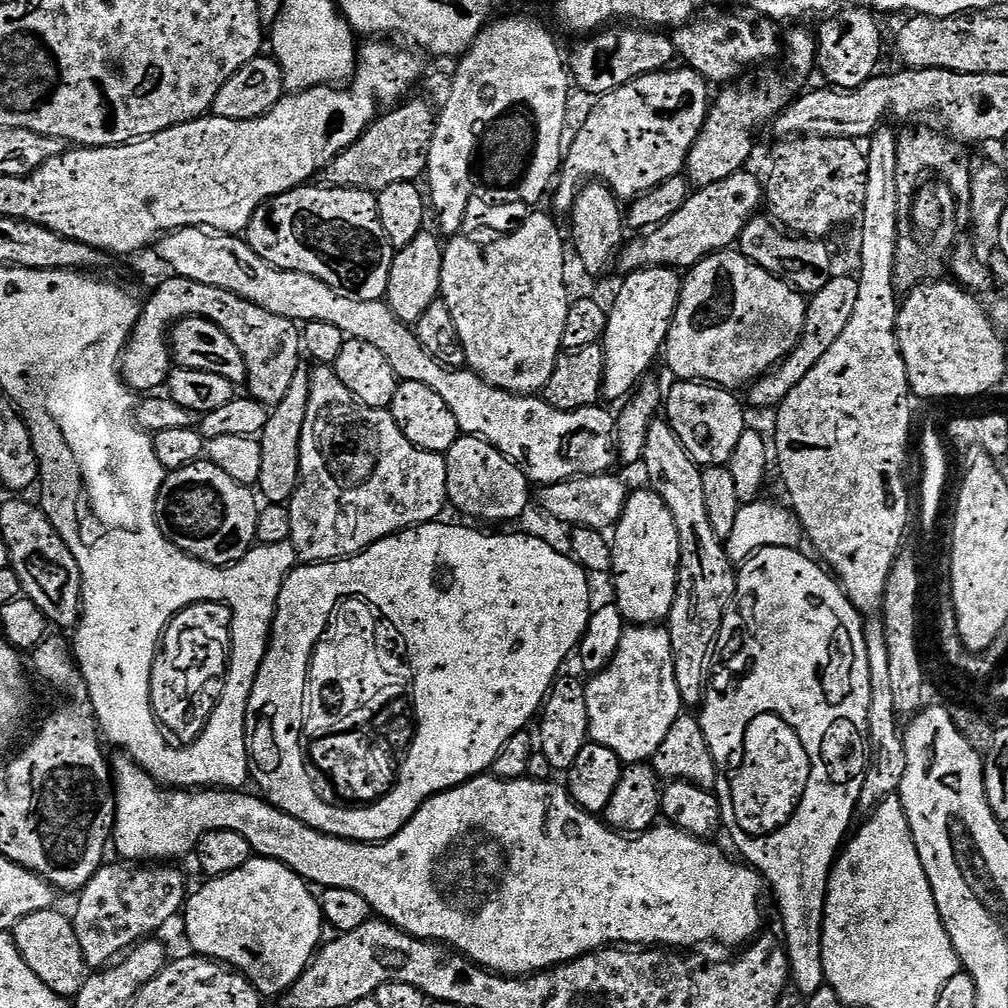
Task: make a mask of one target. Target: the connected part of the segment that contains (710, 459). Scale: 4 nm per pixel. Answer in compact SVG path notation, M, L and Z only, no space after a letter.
M681 380L673 383L673 388L666 392L666 419L678 434L684 449L690 454L690 458L701 466L727 465L734 454L734 448L746 429L746 408L736 397L735 391L721 388L719 384L706 384L698 380Z

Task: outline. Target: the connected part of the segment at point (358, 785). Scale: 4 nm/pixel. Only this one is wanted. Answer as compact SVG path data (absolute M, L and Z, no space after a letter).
M363 731L348 732L342 736L327 736L325 740L313 740L310 744L310 764L321 777L332 783L339 799L344 802L355 802L363 806L381 800L389 788L401 779L402 756L388 740L367 740Z

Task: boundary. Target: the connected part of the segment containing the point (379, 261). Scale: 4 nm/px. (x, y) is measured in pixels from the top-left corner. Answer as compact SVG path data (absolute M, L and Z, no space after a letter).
M301 186L280 196L273 196L267 204L261 204L246 229L249 246L276 268L310 274L344 290L364 288L363 299L384 300L390 286L390 270L398 250L390 242L386 226L382 226L376 196L367 188L312 187Z

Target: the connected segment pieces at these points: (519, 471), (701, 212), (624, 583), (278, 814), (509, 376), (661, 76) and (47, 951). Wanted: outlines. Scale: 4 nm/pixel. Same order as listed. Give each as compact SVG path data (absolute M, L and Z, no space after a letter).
M462 434L454 446L450 446L446 459L451 507L468 516L477 516L480 520L516 520L527 510L530 481L523 468L488 440Z
M738 171L730 178L722 178L722 182L693 191L686 206L657 228L651 229L645 240L629 239L624 244L618 257L619 267L624 267L625 273L661 266L691 270L710 254L731 249L739 241L744 227L761 211L766 196L761 177L759 180L748 171Z
M659 491L636 492L628 497L624 512L614 529L614 551L612 567L616 576L616 597L614 603L624 615L625 621L633 625L655 624L667 621L670 610L674 606L676 587L680 577L680 535L678 526L674 526L674 514L670 514L670 506L660 497Z
M123 758L124 760L115 761L114 764L114 791L116 793L116 822L112 830L112 840L114 841L114 852L116 848L117 857L123 858L125 861L129 862L176 862L176 859L179 856L184 856L193 851L196 847L196 843L201 840L208 832L213 832L214 830L234 830L234 834L242 834L246 838L246 842L250 842L253 853L257 857L263 858L265 860L277 860L282 862L290 870L294 870L294 874L298 874L303 880L308 881L309 885L317 886L321 889L325 888L341 888L342 890L355 890L358 894L362 894L362 898L366 898L370 902L373 913L379 919L388 921L389 924L393 924L395 928L401 928L404 932L409 932L410 935L416 936L419 940L430 940L441 946L447 946L449 944L449 949L455 950L459 955L468 957L469 961L473 965L479 966L481 968L488 969L489 972L497 973L501 976L514 976L517 978L523 978L525 976L531 976L537 972L546 972L549 968L557 968L559 964L568 964L572 960L577 960L579 956L586 956L590 952L597 951L605 946L663 946L668 950L696 950L696 947L699 944L708 944L711 940L717 940L720 944L725 944L728 948L739 949L741 946L747 945L749 942L756 939L757 936L761 935L762 928L760 928L760 900L759 896L766 892L766 884L762 879L759 872L751 866L745 866L743 863L740 864L731 864L730 861L724 857L724 852L720 848L715 848L712 845L712 842L708 840L699 840L697 836L691 836L686 834L682 830L671 826L653 826L648 829L647 832L641 832L635 838L628 834L621 834L608 827L604 823L603 819L599 815L593 814L580 808L579 805L572 800L572 795L568 793L567 787L563 783L560 784L547 784L544 780L532 780L533 778L521 778L518 780L502 780L498 776L491 774L485 774L483 776L476 776L473 780L468 780L464 784L458 785L456 788L451 788L449 792L439 792L437 796L431 796L427 802L418 809L412 816L412 819L409 820L408 824L403 830L396 836L391 836L389 840L383 842L377 842L375 844L361 844L358 840L343 840L337 836L331 836L325 832L319 832L314 830L310 826L306 826L306 822L302 822L298 818L294 818L290 814L286 814L282 810L278 810L271 804L270 801L264 799L263 795L255 794L256 796L251 796L248 793L248 790L225 790L223 788L208 788L207 790L181 790L176 786L161 786L158 783L158 780L151 772L146 768L140 767L135 760L131 758Z
M533 211L522 222L520 228L501 235L483 252L468 234L457 234L447 241L442 262L442 282L440 283L440 296L450 306L450 314L454 314L454 326L458 326L458 338L462 338L462 346L466 350L468 359L467 367L471 371L479 372L484 380L502 388L507 392L514 392L521 396L530 396L543 393L544 387L550 382L550 376L554 374L554 368L562 355L564 348L564 335L566 334L566 314L570 303L568 296L568 276L564 273L564 236L560 228L544 212Z
M669 66L665 68L663 72L651 72L645 76L635 76L632 80L625 80L617 83L615 86L609 87L607 91L605 91L608 93L603 93L603 95L599 97L596 107L590 114L590 118L587 119L584 126L575 131L573 137L575 139L573 142L571 139L570 145L567 147L566 155L563 159L562 171L559 173L558 183L554 188L554 194L556 192L556 208L558 211L564 212L564 214L571 213L572 207L575 205L576 193L585 182L603 181L612 189L612 192L615 196L619 197L621 201L631 202L635 200L637 196L641 196L650 190L654 190L654 186L658 186L670 178L681 175L681 173L685 171L688 163L688 155L702 130L702 126L706 122L706 118L710 111L710 96L708 100L708 88L710 89L710 84L709 81L705 80L704 77L693 68L687 66L679 66L680 68L676 67L677 66Z
M47 908L34 914L26 914L11 929L10 935L16 942L16 949L22 954L26 966L30 966L32 976L40 979L39 983L44 988L54 990L65 998L75 998L82 990L86 979L86 965L82 954L82 946L79 945L78 935L75 934L73 921Z

